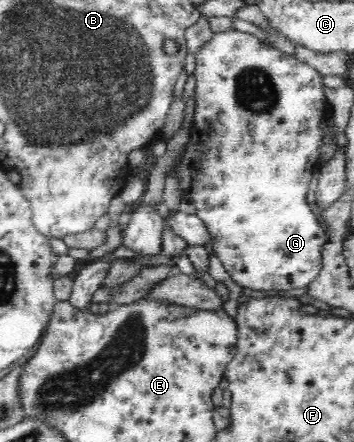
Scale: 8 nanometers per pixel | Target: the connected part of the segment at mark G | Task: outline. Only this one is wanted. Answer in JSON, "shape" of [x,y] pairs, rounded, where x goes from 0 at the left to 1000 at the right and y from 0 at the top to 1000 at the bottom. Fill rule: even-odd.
{"shape":[[[672,66],[641,72],[610,72],[551,124],[551,260],[537,296],[537,319],[520,333],[517,355],[506,369],[475,389],[506,407],[506,425],[517,446],[554,468],[562,489],[590,516],[602,536],[602,570],[627,590],[630,602],[655,633],[695,658],[816,658],[836,652],[870,649],[895,633],[912,606],[910,563],[927,550],[924,529],[904,511],[893,484],[876,471],[876,446],[887,405],[884,387],[898,371],[898,330],[910,317],[910,276],[929,260],[921,215],[910,206],[912,172],[887,154],[842,136],[816,118],[746,100],[706,72]]]}

